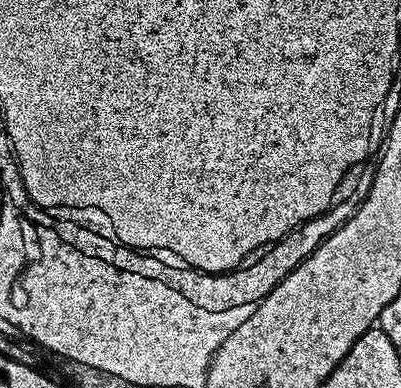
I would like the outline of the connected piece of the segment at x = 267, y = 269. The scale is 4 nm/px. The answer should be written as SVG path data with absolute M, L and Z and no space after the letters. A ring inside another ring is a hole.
M286 239L276 242L268 251L262 252L256 260L249 263L249 273L240 273L237 268L237 277L229 277L226 273L201 273L197 269L185 267L185 294L183 296L188 302L206 311L227 311L240 307L252 310L254 305L258 305L264 299L261 296L261 289L275 291L275 287L283 283L283 279L287 279L291 271L295 271L299 252L297 253L297 245L293 239ZM245 289L249 289L249 293L245 293Z

